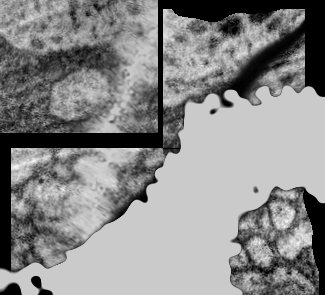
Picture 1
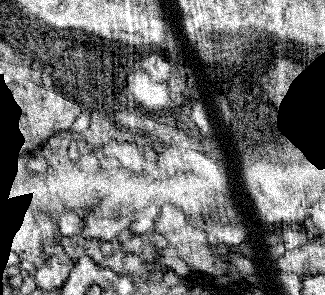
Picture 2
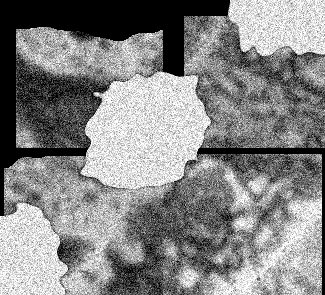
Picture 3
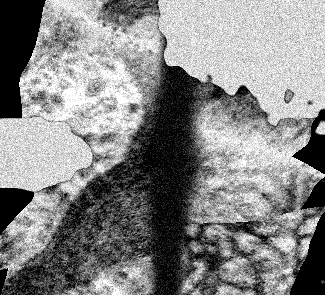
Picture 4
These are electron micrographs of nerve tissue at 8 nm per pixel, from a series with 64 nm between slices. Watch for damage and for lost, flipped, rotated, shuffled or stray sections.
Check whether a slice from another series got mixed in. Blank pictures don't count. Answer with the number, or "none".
none

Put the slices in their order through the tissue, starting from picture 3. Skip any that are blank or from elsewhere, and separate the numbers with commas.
3, 1, 4, 2

